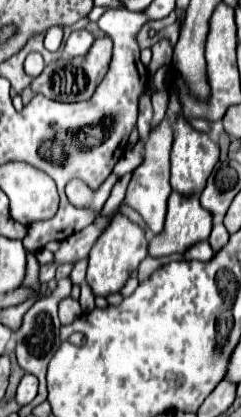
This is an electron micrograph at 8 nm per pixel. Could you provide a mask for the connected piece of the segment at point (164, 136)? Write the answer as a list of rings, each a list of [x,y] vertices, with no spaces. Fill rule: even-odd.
[[[171,91],[167,115],[161,121],[161,125],[155,131],[151,131],[151,135],[145,143],[145,161],[143,161],[143,165],[139,165],[133,171],[133,179],[131,179],[127,195],[125,195],[125,203],[131,205],[143,217],[147,229],[153,231],[155,235],[163,231],[165,213],[167,213],[167,197],[171,193],[171,185],[169,185],[169,151],[171,151],[171,145],[173,145],[171,121],[173,121],[173,115],[177,115],[177,113],[181,113],[181,103],[179,103],[175,91]]]

